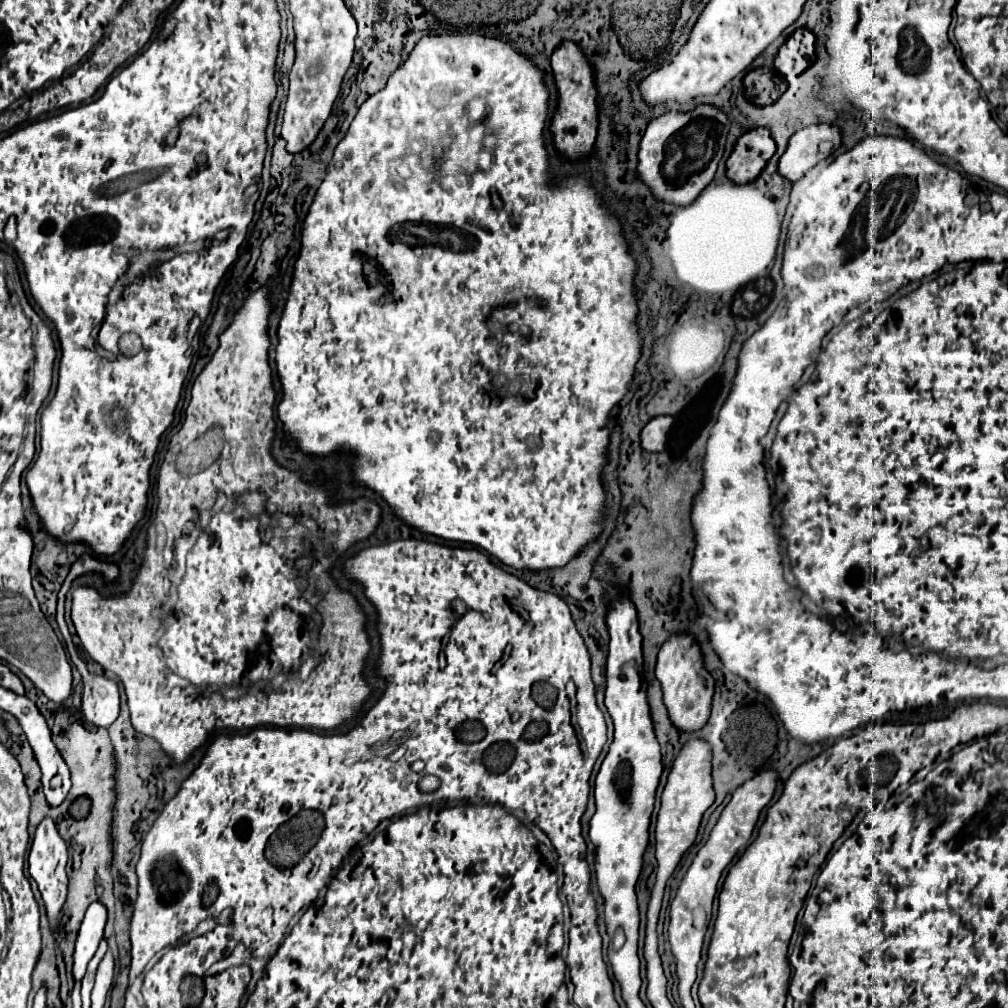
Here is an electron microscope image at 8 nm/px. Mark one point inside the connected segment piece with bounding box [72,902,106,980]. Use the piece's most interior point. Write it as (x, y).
(92, 929)

